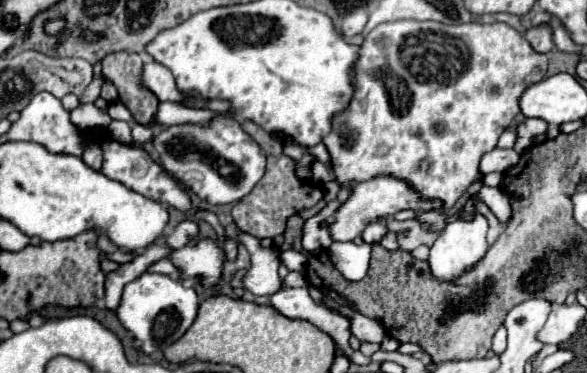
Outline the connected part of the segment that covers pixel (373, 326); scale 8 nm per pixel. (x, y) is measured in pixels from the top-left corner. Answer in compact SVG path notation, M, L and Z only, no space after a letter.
M324 294L324 302L326 302L326 306L334 306L334 308L338 308L344 316L350 316L350 318L352 318L352 322L350 322L352 334L354 334L360 342L376 342L376 344L382 344L382 342L384 342L386 330L384 330L384 326L382 326L378 320L368 318L368 316L364 316L364 314L358 314L358 312L350 310L350 308L342 308L342 306L338 306L336 302L332 302L326 294Z

